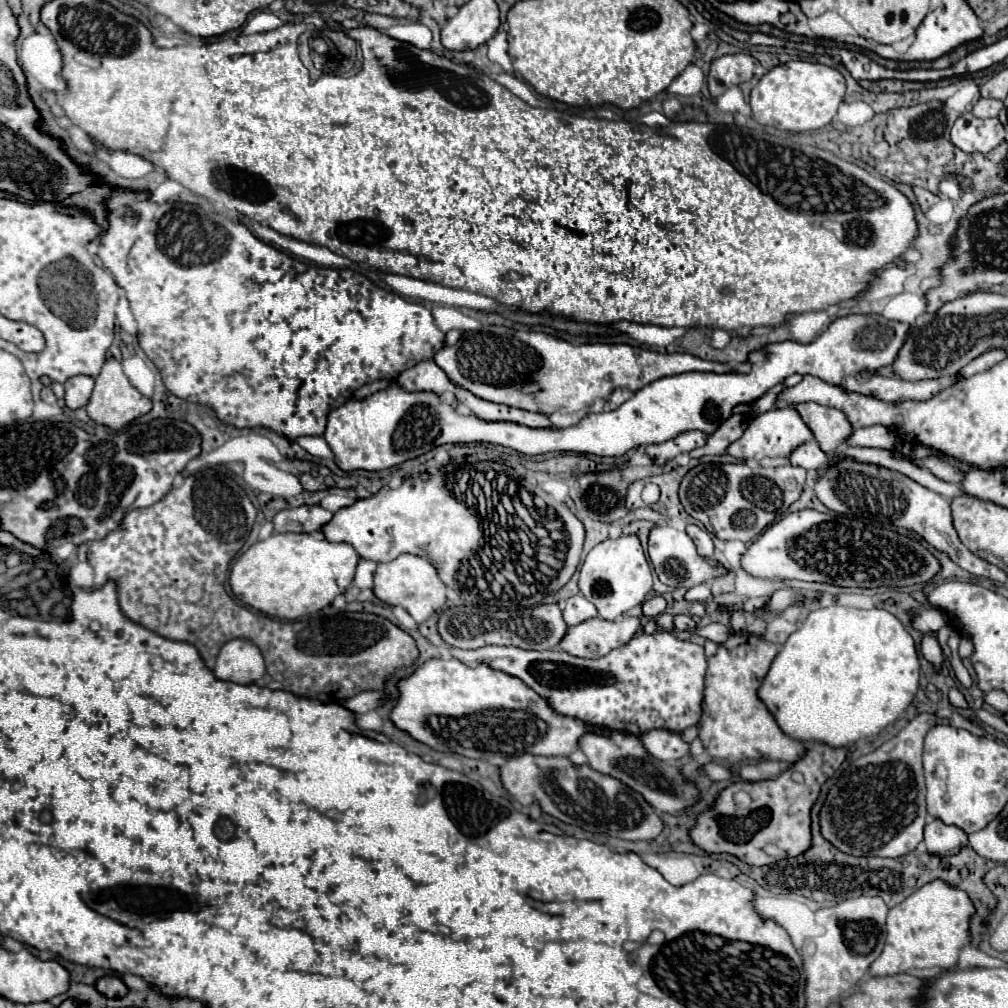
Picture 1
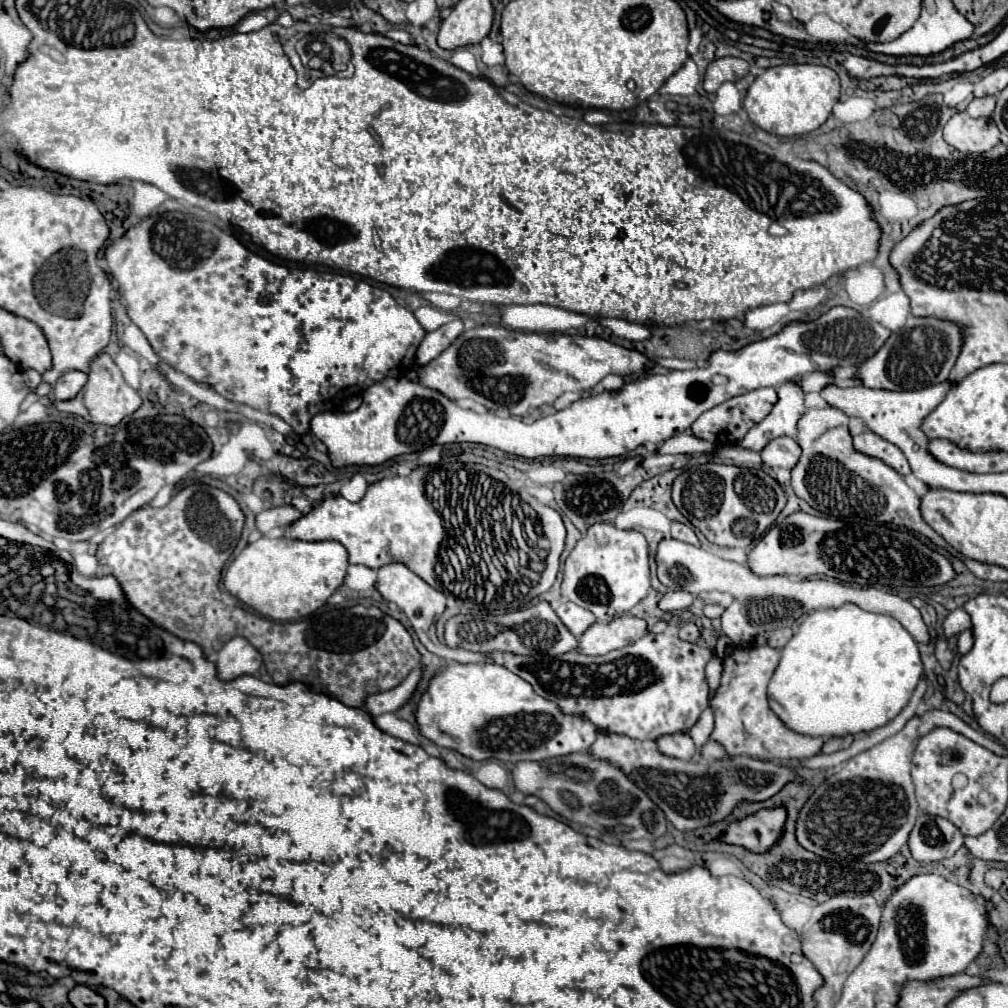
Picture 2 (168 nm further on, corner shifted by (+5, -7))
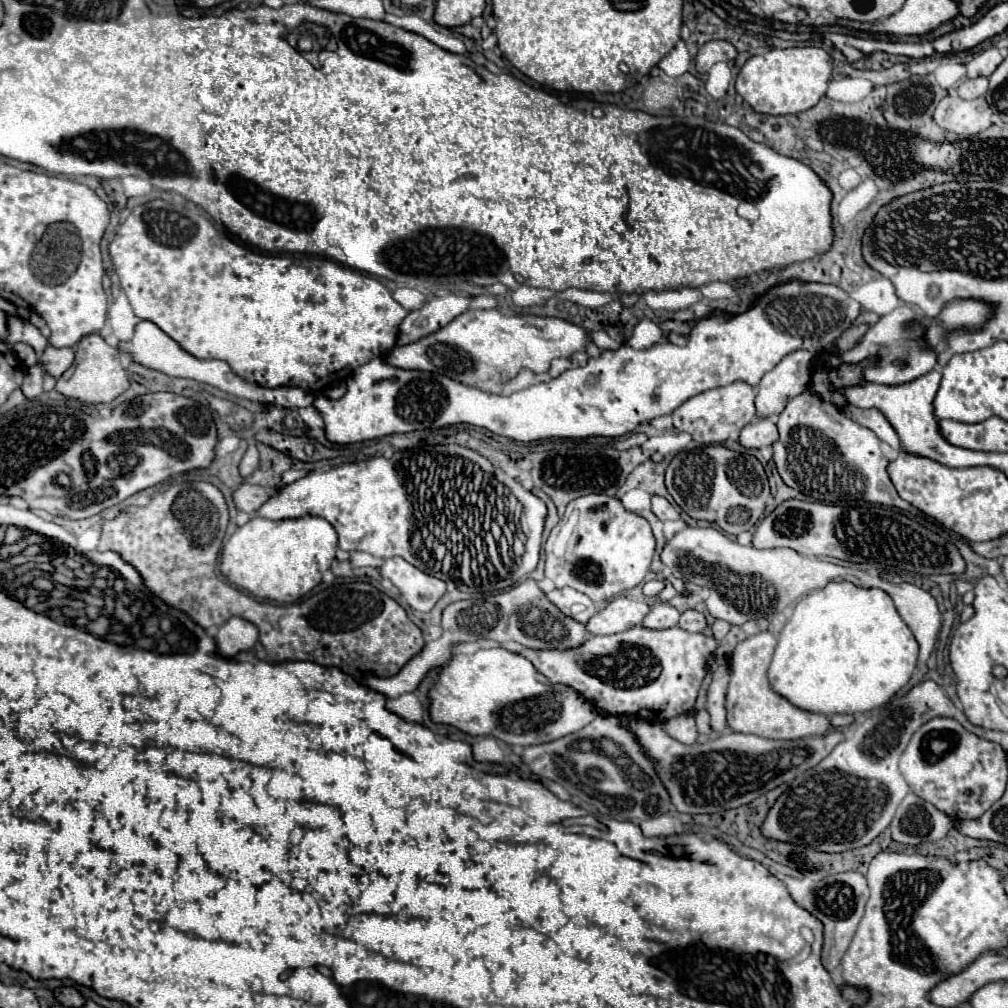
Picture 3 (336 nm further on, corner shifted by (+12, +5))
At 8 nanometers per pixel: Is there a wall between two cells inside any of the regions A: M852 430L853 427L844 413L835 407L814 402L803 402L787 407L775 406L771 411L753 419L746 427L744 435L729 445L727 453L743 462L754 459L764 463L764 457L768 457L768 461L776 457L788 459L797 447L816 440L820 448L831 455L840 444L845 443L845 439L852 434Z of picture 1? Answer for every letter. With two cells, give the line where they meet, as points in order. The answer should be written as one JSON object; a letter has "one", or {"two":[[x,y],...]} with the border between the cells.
{"A":{"two":[[795,406],[795,410],[815,439]]}}

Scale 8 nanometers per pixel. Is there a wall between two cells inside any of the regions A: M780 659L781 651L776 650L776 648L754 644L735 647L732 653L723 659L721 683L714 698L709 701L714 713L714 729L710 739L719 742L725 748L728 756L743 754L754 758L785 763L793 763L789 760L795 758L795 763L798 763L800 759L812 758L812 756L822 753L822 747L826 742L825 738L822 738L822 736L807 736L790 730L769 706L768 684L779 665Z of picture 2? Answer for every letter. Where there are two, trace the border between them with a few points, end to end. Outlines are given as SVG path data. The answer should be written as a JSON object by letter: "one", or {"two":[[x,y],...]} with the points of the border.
{"A":"one"}

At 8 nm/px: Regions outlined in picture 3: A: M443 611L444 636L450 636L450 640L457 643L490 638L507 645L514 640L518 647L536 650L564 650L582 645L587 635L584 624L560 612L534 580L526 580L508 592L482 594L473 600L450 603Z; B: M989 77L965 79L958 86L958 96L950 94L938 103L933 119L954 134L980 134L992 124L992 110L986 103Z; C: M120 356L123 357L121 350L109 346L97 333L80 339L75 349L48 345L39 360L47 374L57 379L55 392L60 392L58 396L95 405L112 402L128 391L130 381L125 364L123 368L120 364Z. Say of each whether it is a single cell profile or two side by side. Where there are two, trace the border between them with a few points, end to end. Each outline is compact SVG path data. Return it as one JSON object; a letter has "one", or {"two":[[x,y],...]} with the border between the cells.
{"A":"one","B":{"two":[[958,96],[964,99],[984,97]]},"C":{"two":[[75,349],[72,363],[56,378]]}}

